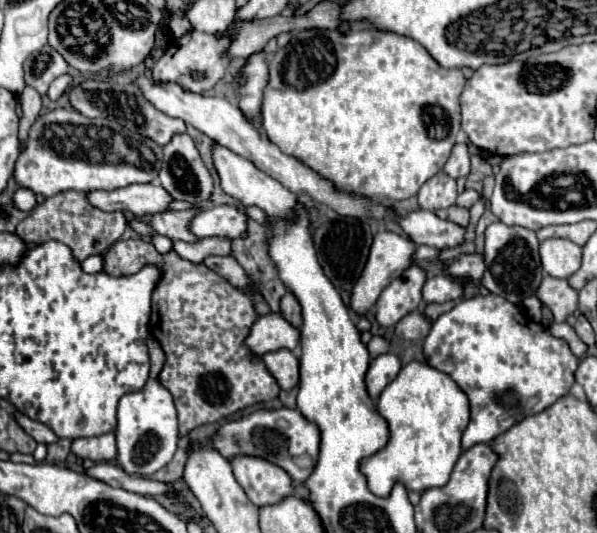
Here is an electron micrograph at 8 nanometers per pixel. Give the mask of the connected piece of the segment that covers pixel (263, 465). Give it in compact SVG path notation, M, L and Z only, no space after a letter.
M234 456L230 460L238 484L244 488L250 502L266 506L280 502L292 494L292 478L280 466L258 456Z

